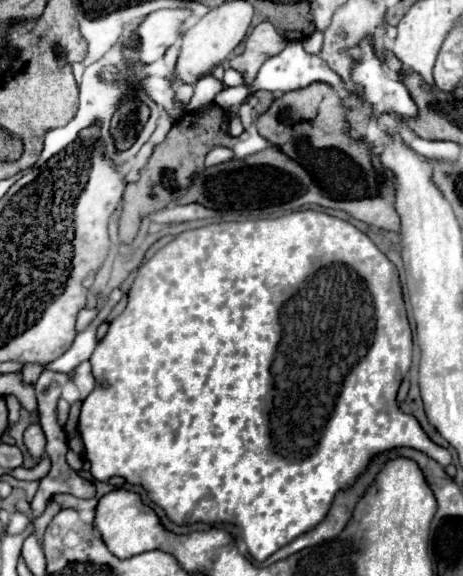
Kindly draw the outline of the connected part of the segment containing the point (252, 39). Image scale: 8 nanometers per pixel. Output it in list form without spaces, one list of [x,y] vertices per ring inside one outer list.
[[[261,22],[253,28],[253,32],[245,40],[245,52],[231,58],[229,66],[243,72],[245,80],[251,82],[261,68],[261,64],[275,56],[286,46],[286,40],[277,33],[270,22]]]

